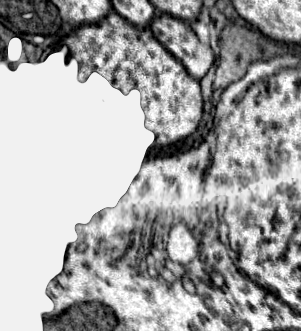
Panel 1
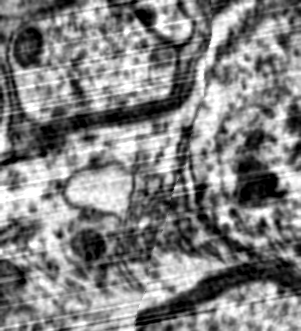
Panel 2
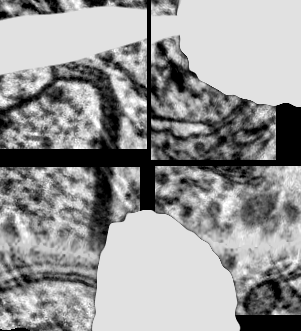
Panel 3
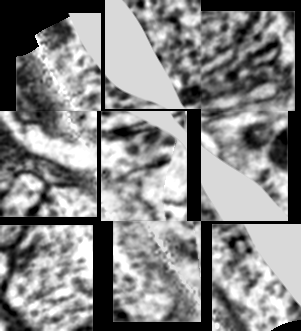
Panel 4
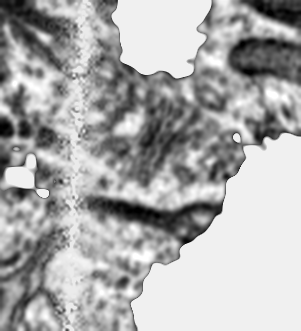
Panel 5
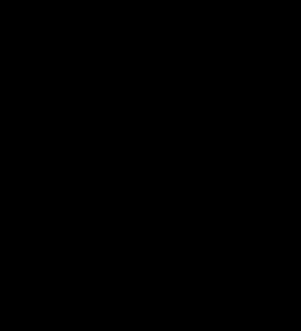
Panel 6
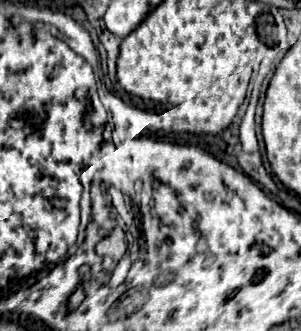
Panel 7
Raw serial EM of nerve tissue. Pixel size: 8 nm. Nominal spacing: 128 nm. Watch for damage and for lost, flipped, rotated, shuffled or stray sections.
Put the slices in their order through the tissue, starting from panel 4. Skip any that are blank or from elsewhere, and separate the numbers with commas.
4, 2, 3, 7, 5, 1

